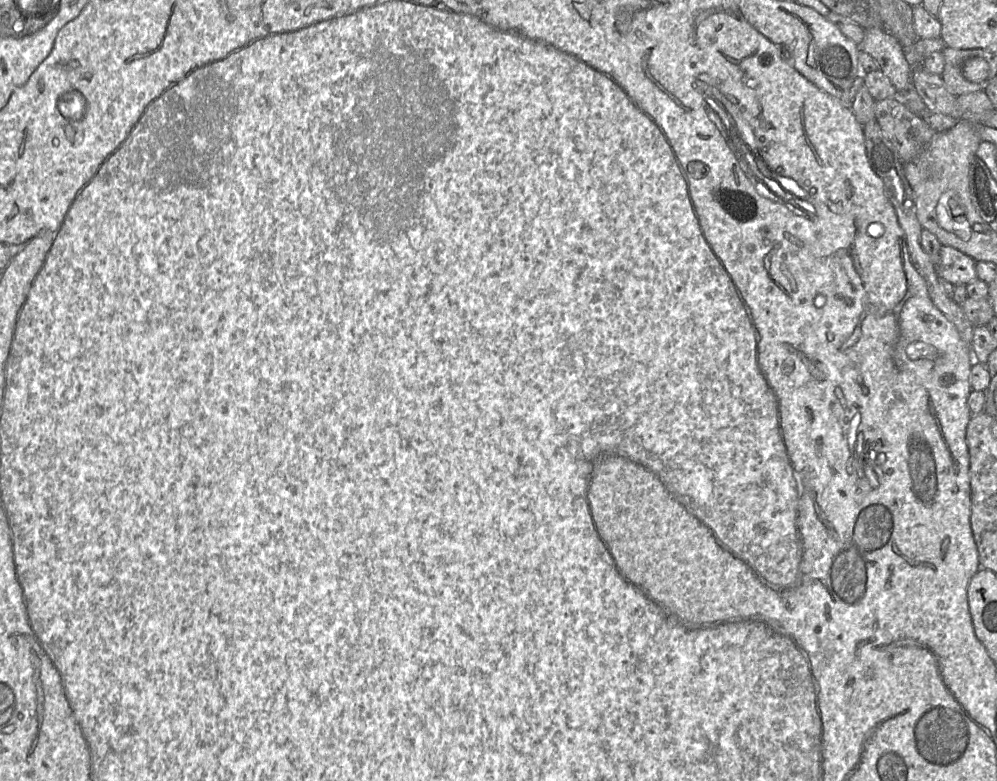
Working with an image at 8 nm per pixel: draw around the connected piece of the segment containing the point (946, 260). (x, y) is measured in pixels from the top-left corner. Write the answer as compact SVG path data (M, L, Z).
M942 245L940 261L935 270L941 281L954 286L967 285L977 278L975 263L970 256L950 246Z

